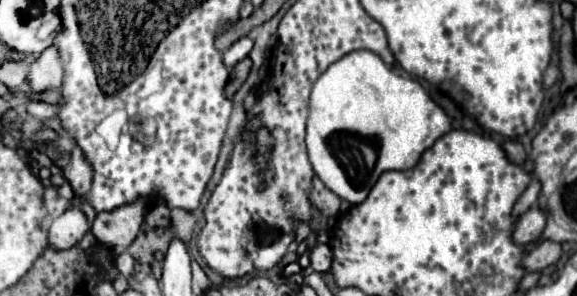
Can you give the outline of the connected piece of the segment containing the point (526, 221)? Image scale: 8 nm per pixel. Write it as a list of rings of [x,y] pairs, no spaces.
[[[531,207],[525,215],[519,217],[515,231],[513,231],[513,241],[521,247],[533,243],[539,239],[539,235],[545,229],[545,213],[539,211],[537,207]]]

